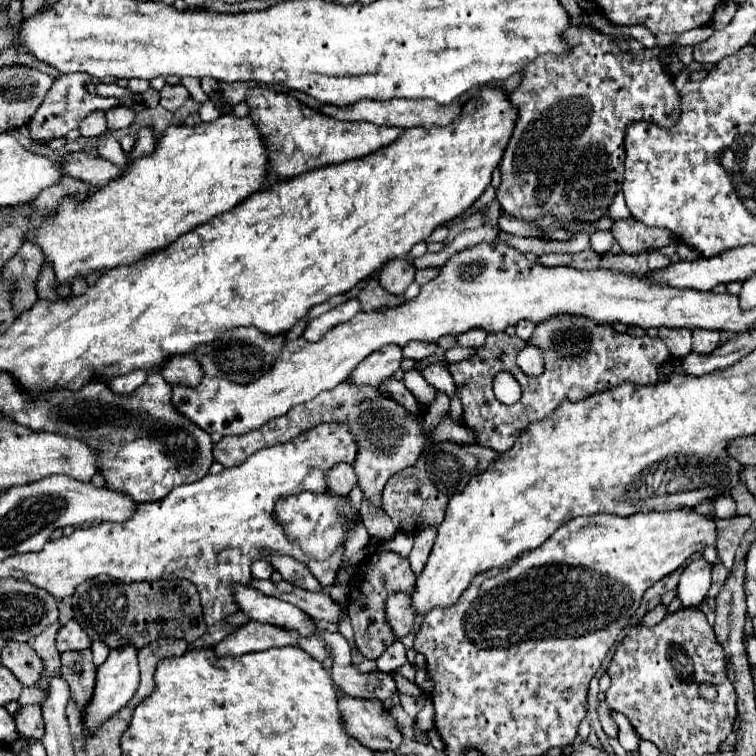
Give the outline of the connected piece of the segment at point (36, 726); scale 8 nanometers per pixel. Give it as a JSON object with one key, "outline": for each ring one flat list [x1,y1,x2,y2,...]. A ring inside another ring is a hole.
{"outline":[[25,705,19,709,15,715,15,723,19,729,19,735,31,737,31,739,43,739,45,735,45,725,43,725,43,715,39,705]]}

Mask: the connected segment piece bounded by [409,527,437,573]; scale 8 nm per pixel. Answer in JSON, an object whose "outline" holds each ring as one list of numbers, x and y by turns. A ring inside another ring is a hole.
{"outline":[[427,527,423,531,419,531,419,535,415,535,415,545,411,549,411,555,409,555,409,561,411,561,411,569,415,573,421,573,425,563,427,563,427,557,433,549,433,541,435,541,435,535,437,535,437,529,435,527]]}

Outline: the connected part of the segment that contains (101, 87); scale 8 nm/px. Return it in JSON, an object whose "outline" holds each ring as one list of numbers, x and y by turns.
{"outline":[[116,82,111,84,98,83,96,85,97,94,103,97,116,97,118,99,134,99,135,94,128,88,119,86]]}

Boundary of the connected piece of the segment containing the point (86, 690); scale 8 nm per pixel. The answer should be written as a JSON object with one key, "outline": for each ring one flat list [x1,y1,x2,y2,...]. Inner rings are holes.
{"outline":[[83,651,83,655,63,655,63,679,71,687,71,697,77,701,79,711,91,699,91,691,95,685,95,665,91,659,91,651]]}

